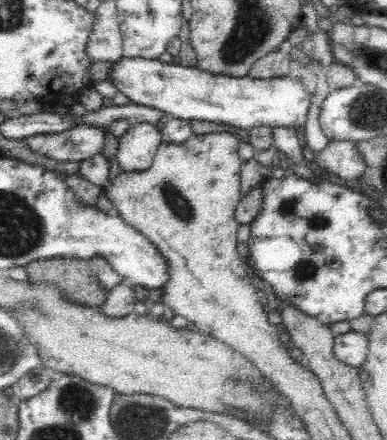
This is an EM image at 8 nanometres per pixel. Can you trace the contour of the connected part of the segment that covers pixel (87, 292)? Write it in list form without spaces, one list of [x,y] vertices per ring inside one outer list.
[[[53,259],[32,262],[25,267],[32,284],[51,284],[70,304],[99,308],[107,298],[88,261]]]

